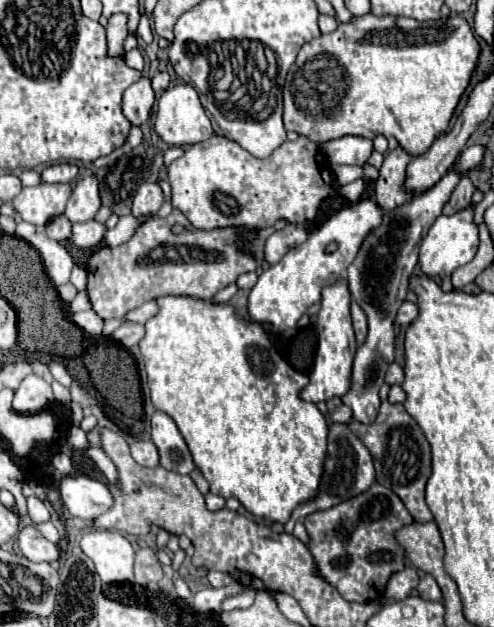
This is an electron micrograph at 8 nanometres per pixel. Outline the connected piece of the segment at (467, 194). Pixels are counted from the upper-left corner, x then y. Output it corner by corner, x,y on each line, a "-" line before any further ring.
464,175
464,177
460,179
458,187
454,189
454,193
452,193
450,201
446,203
444,213
446,213
446,215
454,215
454,213
458,213
458,211
464,211
464,209
466,209
466,205
470,205
472,193
474,193
474,185
472,185
472,181

